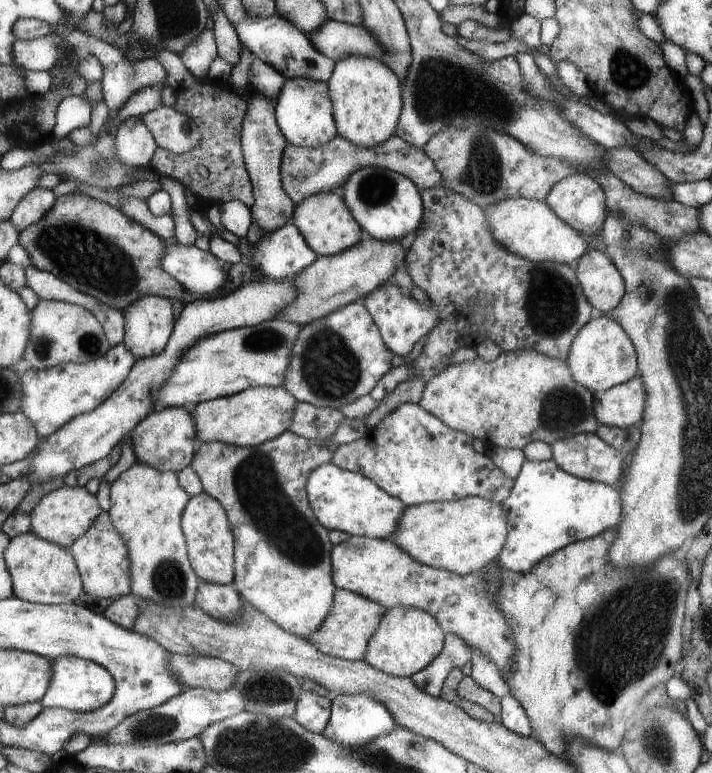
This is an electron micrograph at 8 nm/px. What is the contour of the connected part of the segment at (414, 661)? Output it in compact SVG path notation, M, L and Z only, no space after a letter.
M394 606L386 609L363 661L386 674L409 677L430 665L443 652L445 644L446 631L432 614L418 608Z

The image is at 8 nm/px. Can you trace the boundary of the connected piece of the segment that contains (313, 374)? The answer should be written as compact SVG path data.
M363 300L351 302L334 313L303 326L295 344L291 372L283 386L299 402L339 409L370 394L391 372L392 351Z

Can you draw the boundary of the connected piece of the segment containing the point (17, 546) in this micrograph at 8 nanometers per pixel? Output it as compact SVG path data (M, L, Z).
M34 530L12 539L7 561L15 578L16 595L24 600L47 605L72 604L85 592L83 574L70 547L50 542Z

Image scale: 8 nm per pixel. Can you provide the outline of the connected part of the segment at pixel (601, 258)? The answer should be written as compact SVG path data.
M590 249L574 263L588 302L599 312L616 308L626 292L622 272L609 255Z

